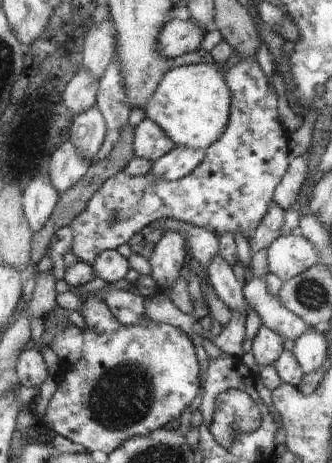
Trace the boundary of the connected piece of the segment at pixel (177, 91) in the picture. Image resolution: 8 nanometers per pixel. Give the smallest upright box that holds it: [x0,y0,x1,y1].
[146,51,238,150]

